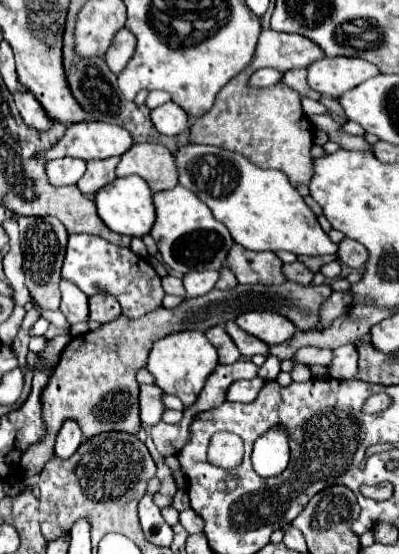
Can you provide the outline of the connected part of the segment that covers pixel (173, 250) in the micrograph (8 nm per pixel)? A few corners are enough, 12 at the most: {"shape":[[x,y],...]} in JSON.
{"shape":[[193,191],[155,193],[151,229],[181,275],[221,269],[235,241]]}

